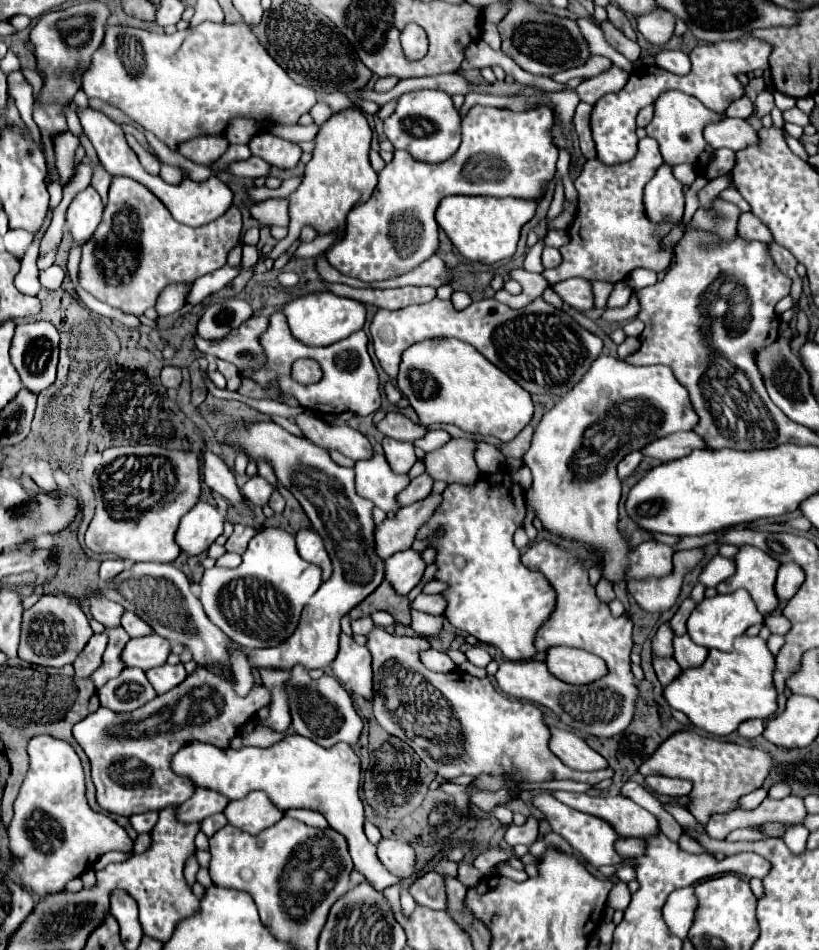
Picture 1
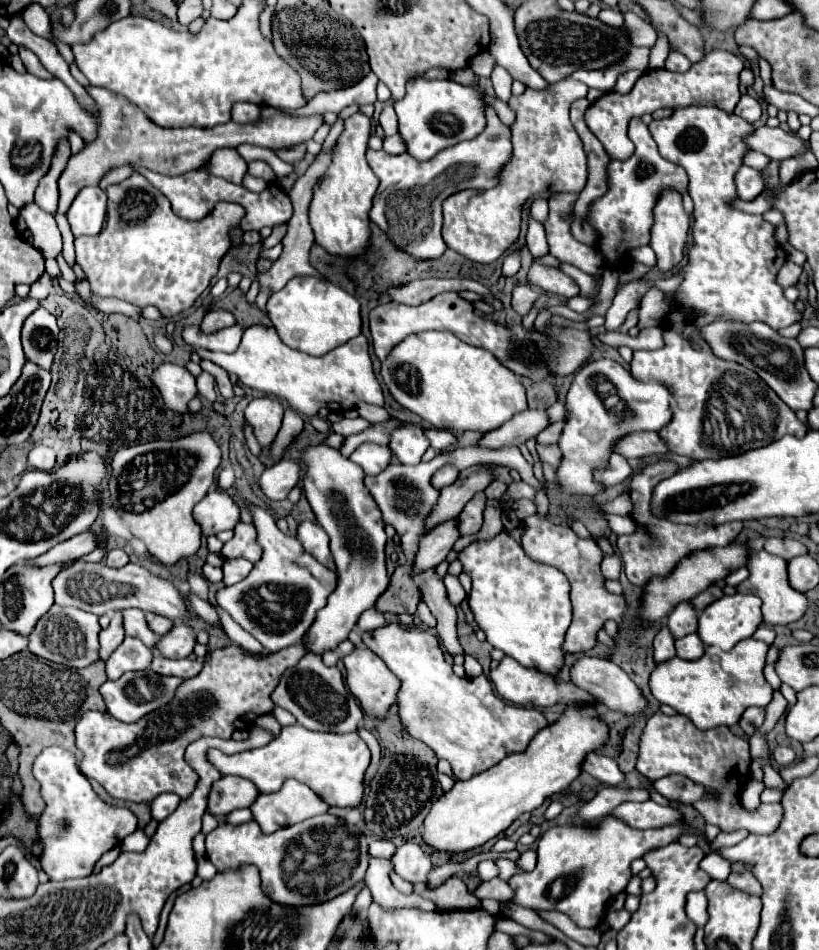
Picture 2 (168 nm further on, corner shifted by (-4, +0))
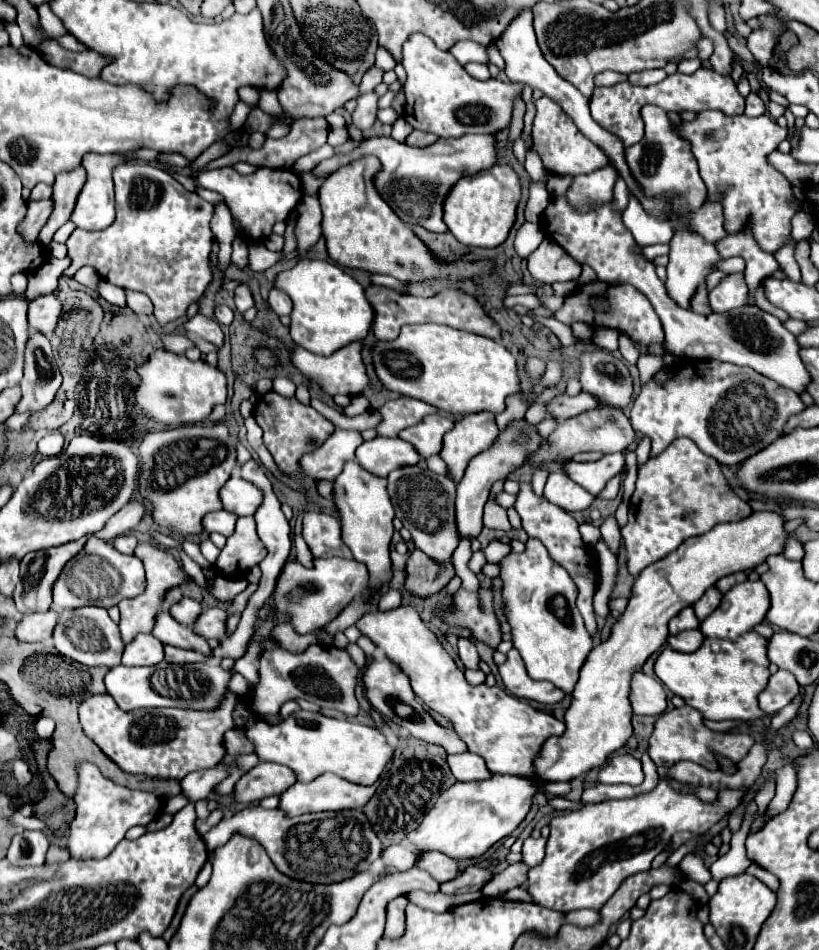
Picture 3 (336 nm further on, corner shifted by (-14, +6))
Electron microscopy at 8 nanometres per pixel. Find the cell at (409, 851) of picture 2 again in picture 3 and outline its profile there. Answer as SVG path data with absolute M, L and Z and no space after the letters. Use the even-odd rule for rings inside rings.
M423 851L423 855L419 855L415 867L425 869L439 883L457 877L457 861L439 851Z

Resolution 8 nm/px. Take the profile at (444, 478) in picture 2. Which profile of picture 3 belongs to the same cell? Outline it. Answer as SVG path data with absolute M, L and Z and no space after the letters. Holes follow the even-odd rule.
M489 411L461 417L455 427L443 437L443 449L439 453L447 463L449 477L459 483L469 459L473 459L481 451L487 451L489 443L493 443L497 435L499 431L495 425L495 415L491 415Z

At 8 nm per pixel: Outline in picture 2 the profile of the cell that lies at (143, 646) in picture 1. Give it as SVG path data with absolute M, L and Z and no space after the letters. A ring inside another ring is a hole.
M181 621L167 635L161 637L161 641L157 643L157 653L163 657L173 657L173 659L189 657L195 649L195 643L197 641L195 641L195 633L191 625Z

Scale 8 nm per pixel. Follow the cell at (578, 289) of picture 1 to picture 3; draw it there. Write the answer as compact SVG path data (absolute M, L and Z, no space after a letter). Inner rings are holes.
M549 237L529 255L529 273L541 283L561 283L561 281L577 281L581 275L581 265L559 247L559 243Z

